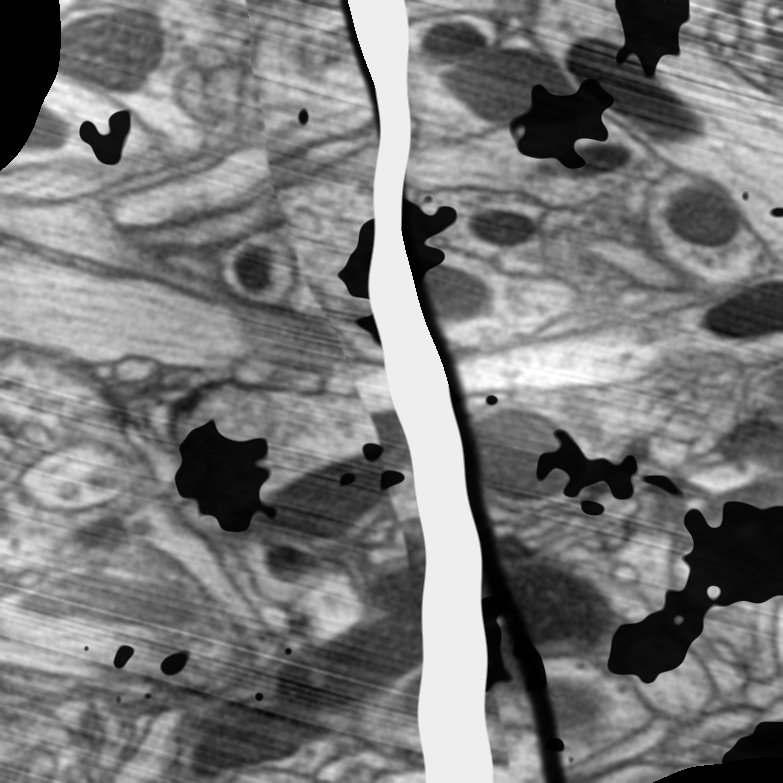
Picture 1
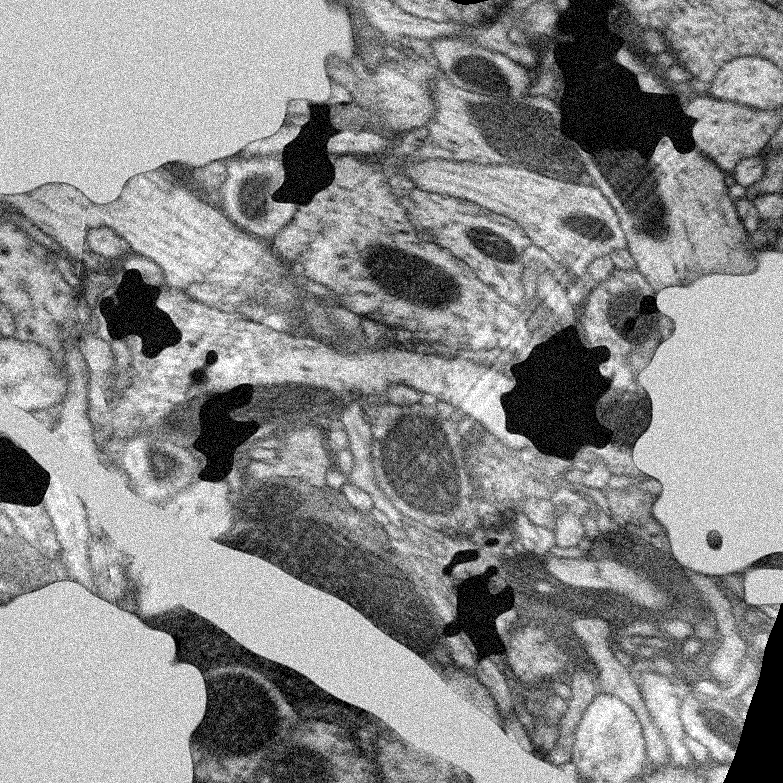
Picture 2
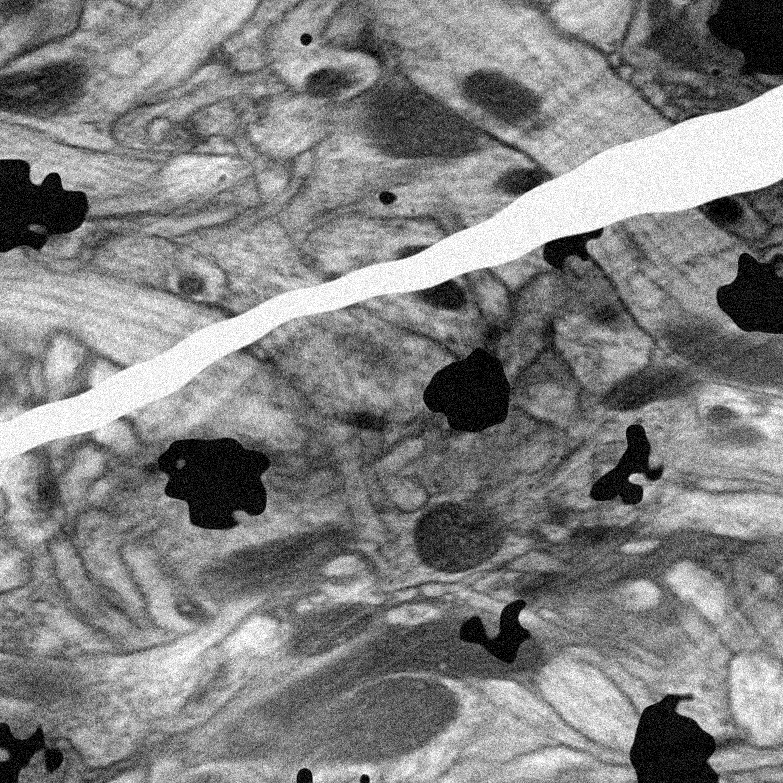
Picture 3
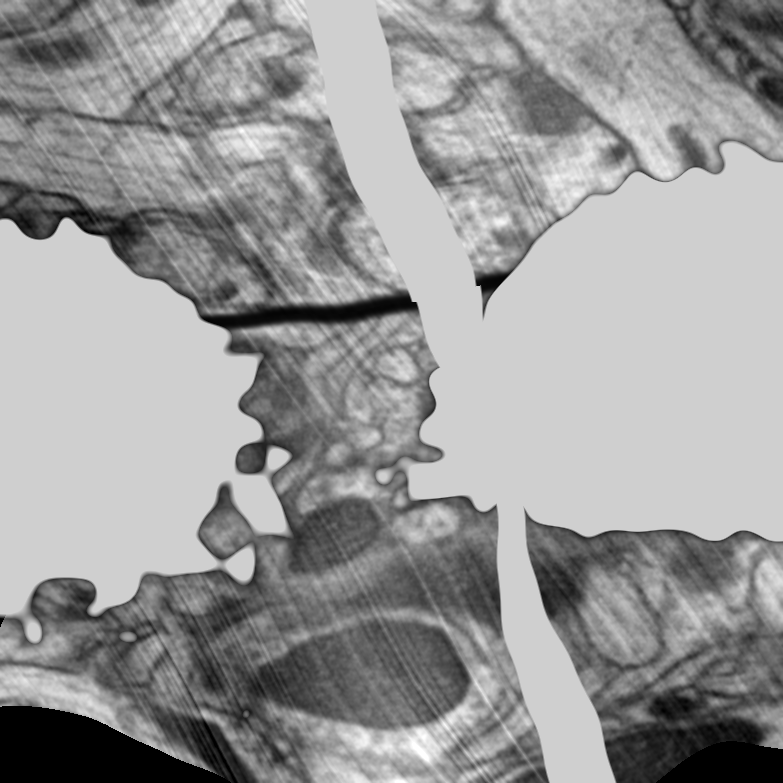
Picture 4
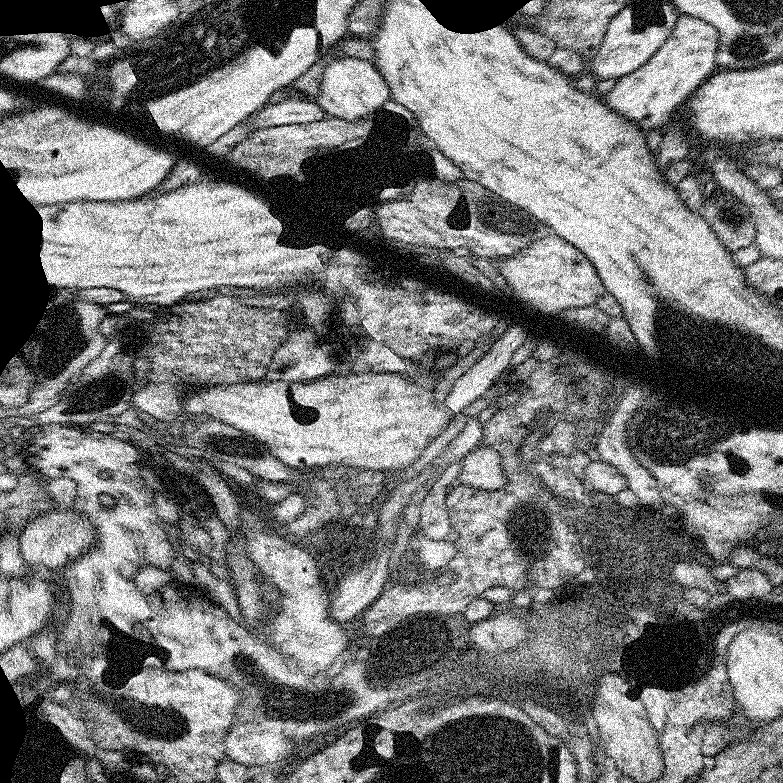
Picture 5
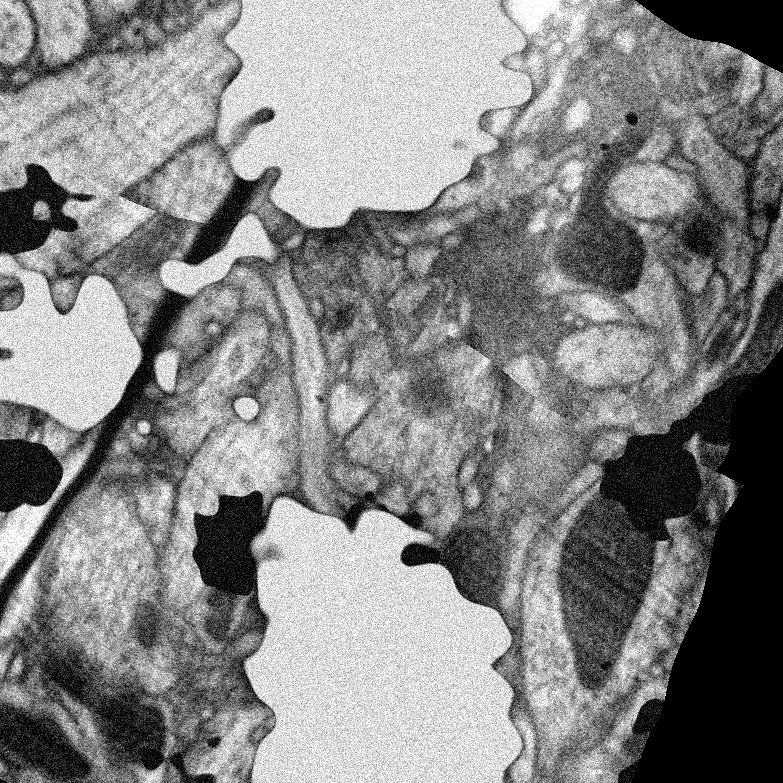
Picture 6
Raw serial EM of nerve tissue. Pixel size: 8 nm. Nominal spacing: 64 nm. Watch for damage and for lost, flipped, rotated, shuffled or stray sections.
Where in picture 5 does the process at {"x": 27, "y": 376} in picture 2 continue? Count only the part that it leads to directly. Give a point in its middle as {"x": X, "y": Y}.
{"x": 52, "y": 540}

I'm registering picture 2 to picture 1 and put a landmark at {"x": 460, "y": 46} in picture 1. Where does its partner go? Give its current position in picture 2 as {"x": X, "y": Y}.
{"x": 485, "y": 83}

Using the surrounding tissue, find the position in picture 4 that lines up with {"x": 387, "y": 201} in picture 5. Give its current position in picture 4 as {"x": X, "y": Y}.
{"x": 434, "y": 111}

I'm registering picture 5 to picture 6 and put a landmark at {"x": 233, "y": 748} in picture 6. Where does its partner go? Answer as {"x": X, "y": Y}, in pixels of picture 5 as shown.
{"x": 87, "y": 460}

